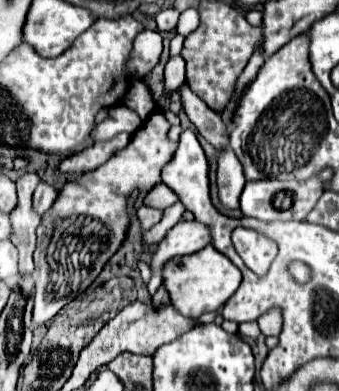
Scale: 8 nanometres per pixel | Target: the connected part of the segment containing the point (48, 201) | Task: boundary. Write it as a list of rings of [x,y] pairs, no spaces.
[[[41,181],[39,187],[37,187],[35,193],[33,193],[33,209],[35,209],[35,213],[37,213],[39,217],[43,217],[43,215],[51,209],[51,205],[53,205],[55,199],[57,199],[55,189]]]

